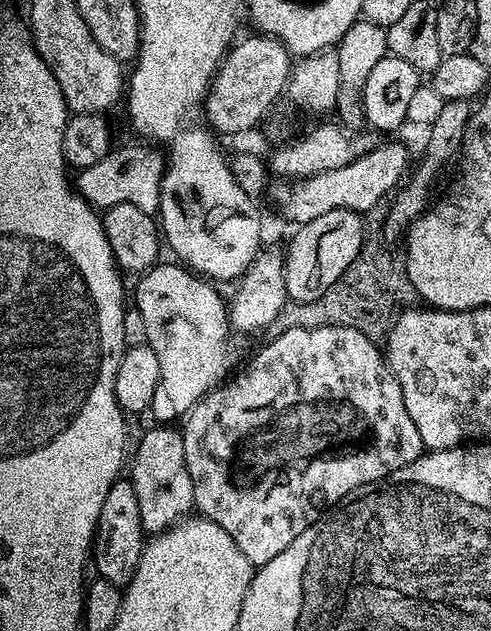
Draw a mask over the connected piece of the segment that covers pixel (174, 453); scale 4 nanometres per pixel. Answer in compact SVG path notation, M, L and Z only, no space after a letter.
M168 424L153 427L141 436L136 455L130 458L130 481L134 492L138 492L138 512L142 512L142 528L148 536L169 530L194 506L194 484L190 480L190 468L186 468L183 433Z

